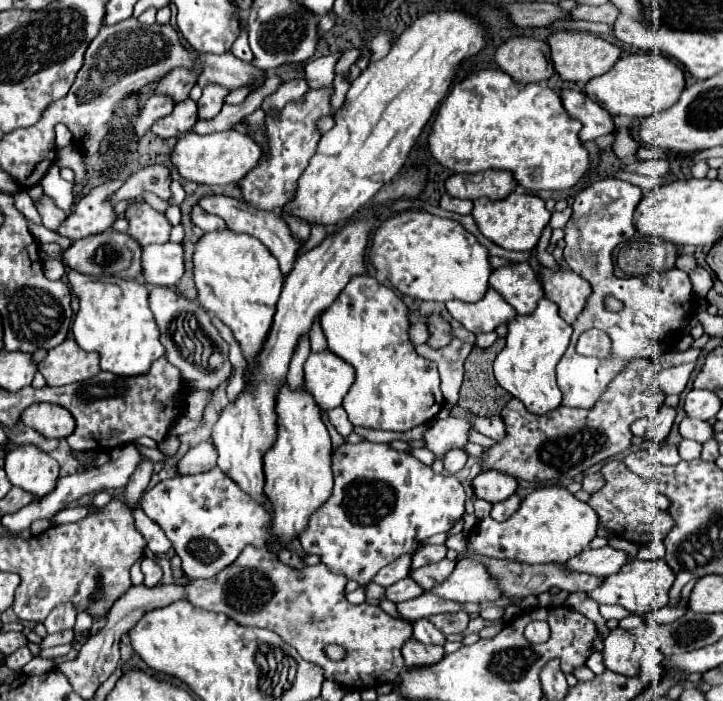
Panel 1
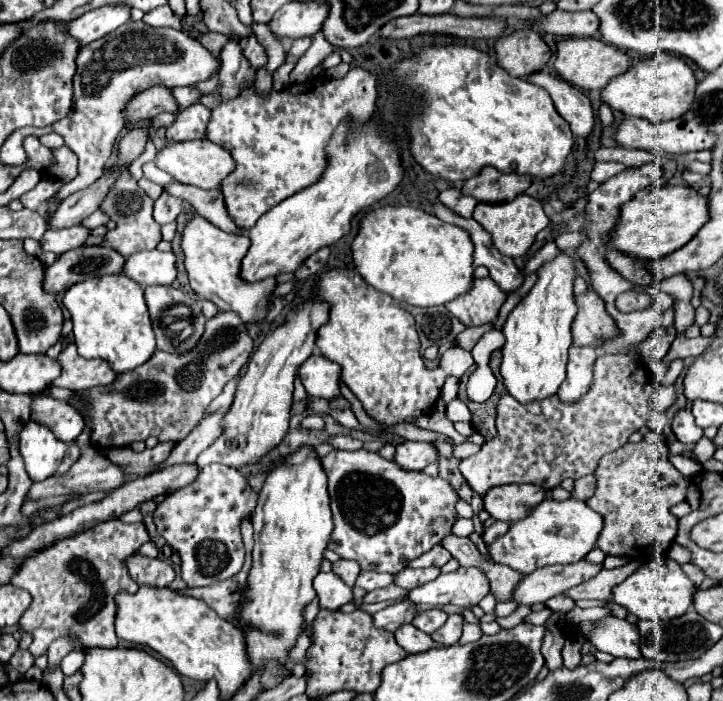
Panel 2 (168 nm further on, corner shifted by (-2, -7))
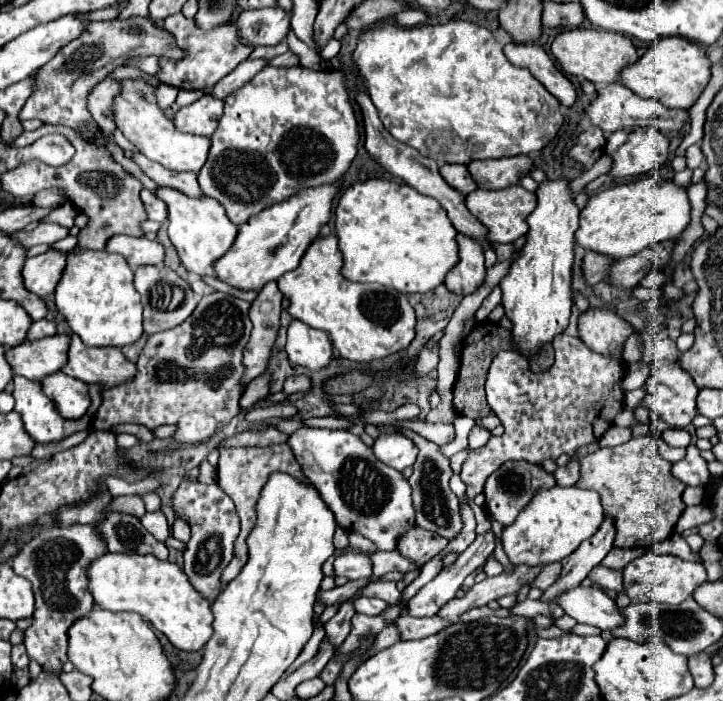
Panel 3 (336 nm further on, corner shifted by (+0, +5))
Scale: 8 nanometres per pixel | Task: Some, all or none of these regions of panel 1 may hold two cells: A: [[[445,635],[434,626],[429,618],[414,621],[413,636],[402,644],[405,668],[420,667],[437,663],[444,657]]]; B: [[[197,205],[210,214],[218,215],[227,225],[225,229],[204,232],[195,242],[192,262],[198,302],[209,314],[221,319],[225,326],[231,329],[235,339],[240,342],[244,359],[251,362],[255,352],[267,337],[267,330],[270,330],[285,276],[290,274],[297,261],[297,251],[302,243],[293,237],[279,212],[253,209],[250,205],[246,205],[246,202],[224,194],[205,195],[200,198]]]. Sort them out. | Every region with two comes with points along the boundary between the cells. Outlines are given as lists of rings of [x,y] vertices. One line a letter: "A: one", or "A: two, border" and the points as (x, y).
A: two, border (413, 637), (426, 644), (442, 645)
B: two, border (227, 228), (255, 237), (275, 258), (279, 268), (285, 275)

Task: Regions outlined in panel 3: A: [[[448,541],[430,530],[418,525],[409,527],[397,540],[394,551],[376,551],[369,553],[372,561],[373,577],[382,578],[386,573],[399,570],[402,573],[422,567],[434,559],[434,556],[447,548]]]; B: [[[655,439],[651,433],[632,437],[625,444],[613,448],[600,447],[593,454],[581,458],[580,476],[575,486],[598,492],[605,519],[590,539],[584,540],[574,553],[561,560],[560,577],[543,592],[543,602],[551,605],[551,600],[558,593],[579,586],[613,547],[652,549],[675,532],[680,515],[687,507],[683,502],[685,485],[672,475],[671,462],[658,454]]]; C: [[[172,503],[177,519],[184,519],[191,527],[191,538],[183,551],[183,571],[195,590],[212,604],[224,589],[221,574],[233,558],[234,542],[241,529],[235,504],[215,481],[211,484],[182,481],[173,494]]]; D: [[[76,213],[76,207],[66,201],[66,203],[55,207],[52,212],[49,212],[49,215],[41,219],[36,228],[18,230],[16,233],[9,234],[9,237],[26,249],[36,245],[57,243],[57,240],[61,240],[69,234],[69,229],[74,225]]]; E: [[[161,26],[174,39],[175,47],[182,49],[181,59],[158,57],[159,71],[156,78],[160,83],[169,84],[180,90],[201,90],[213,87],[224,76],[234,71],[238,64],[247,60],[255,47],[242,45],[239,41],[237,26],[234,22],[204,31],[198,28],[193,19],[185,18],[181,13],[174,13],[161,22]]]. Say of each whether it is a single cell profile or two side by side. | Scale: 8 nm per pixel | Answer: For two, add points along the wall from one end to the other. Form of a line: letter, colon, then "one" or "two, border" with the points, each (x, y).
A: two, border (397, 549), (404, 558), (409, 559), (418, 567)
B: two, border (605, 517), (610, 516), (613, 519), (615, 530), (613, 546)
C: one
D: two, border (40, 221), (57, 223), (68, 229)
E: one

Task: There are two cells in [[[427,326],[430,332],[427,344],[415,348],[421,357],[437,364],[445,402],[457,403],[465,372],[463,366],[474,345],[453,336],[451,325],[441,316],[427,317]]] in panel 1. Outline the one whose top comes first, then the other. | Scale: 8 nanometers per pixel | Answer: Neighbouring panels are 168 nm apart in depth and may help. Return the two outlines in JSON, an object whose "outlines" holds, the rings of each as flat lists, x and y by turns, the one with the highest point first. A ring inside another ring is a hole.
{"outlines":[[[430,316,427,317,427,328,429,330,429,339,427,344,433,348,441,348,448,345,453,339,451,334,451,325,446,320,442,319,441,316]],[[453,336,452,341,445,347,433,348,422,344,415,348,421,357,437,364,445,402,457,403,465,372,463,366,474,345]]]}

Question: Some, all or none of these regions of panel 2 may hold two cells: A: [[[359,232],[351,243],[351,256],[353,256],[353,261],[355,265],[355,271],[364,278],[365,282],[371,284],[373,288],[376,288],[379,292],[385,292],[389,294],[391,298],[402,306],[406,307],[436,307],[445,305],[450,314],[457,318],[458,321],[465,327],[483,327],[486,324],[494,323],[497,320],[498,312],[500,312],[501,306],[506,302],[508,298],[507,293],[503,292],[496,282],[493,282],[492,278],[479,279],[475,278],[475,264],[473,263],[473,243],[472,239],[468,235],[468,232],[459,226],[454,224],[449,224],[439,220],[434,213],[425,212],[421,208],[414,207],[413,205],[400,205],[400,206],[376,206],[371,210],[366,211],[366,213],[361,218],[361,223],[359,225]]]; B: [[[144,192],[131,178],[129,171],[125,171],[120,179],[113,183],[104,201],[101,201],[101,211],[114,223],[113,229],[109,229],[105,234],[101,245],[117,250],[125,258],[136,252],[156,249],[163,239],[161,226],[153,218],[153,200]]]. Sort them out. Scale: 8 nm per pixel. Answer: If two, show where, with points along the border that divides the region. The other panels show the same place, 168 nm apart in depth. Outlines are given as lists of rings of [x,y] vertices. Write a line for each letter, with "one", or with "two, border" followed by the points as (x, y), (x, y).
A: two, border (475, 278), (467, 292), (457, 295), (444, 304)
B: one

